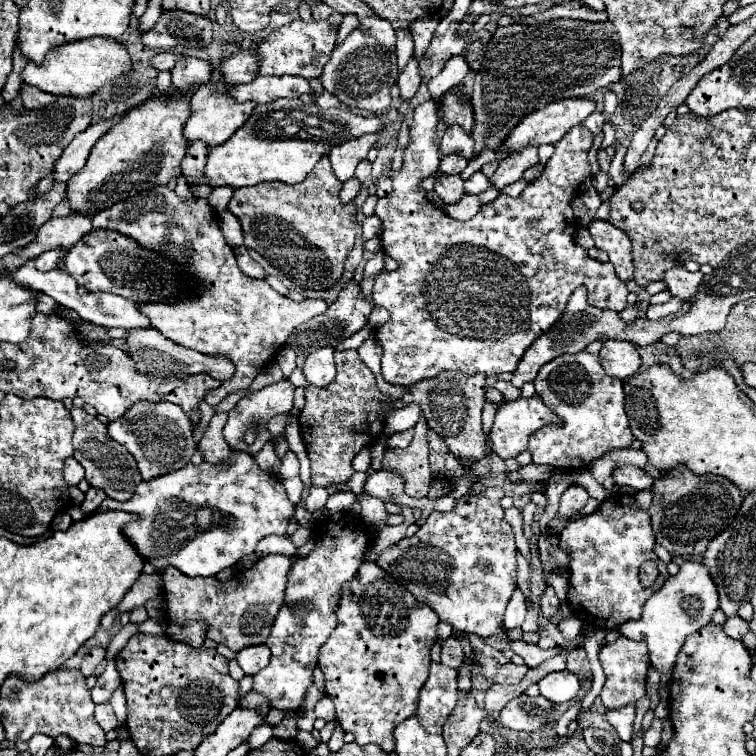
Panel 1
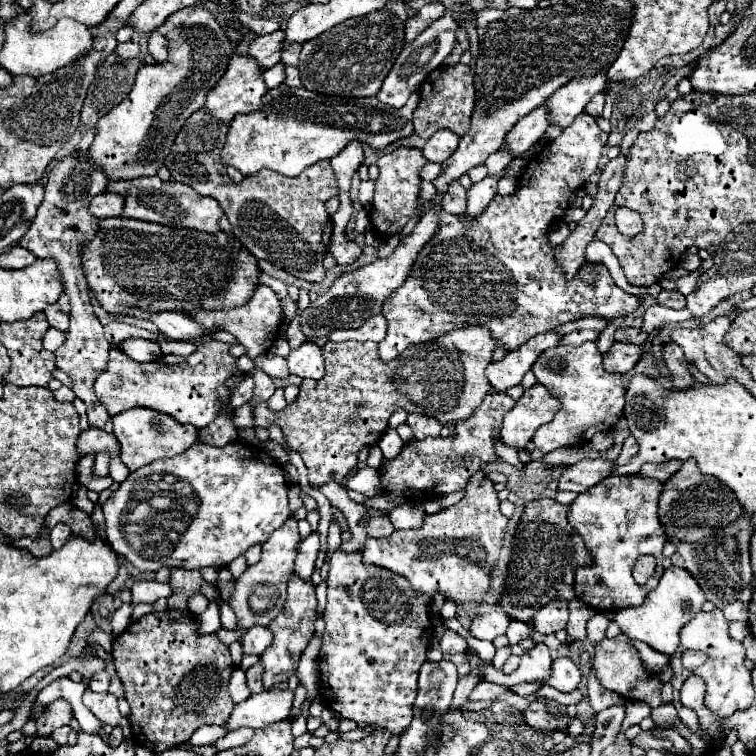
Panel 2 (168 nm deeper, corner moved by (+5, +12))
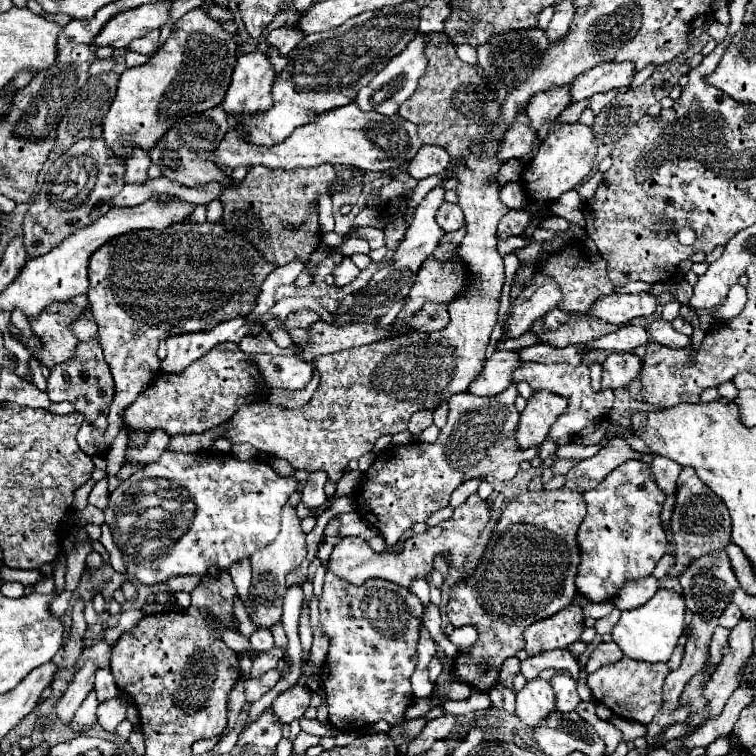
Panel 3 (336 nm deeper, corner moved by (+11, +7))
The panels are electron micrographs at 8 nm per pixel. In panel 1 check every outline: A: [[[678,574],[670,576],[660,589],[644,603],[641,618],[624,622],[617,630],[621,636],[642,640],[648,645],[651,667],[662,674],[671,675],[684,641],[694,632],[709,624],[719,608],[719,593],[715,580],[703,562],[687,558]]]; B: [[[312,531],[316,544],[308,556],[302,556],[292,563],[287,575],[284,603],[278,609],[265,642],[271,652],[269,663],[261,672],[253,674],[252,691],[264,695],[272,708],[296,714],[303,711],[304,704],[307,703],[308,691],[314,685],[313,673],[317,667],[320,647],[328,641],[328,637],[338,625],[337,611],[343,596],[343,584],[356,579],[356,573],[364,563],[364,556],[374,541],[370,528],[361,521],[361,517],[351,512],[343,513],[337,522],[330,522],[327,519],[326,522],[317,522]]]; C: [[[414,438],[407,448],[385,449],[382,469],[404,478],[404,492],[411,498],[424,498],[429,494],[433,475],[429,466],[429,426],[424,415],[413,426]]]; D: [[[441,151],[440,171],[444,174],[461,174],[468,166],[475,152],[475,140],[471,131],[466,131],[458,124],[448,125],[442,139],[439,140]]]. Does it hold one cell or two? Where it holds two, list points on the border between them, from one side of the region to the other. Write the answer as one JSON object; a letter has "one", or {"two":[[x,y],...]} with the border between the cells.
{"A":"one","B":"one","C":"one","D":{"two":[[441,155],[457,152],[468,159]]}}

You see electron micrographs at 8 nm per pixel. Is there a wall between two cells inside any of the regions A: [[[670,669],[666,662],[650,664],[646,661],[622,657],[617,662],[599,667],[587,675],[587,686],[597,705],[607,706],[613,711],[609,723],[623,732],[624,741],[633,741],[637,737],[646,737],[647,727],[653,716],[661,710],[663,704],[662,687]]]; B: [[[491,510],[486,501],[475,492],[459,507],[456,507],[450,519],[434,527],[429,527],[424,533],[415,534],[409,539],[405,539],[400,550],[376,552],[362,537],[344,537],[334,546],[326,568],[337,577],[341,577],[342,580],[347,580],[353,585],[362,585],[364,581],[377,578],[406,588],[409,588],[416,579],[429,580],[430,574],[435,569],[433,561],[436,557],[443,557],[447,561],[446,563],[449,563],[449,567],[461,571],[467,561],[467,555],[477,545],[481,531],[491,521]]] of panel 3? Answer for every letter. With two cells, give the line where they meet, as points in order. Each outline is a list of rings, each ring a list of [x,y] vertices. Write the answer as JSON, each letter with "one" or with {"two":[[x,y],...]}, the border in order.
{"A":{"two":[[613,714],[631,719],[648,725]]},"B":"one"}

